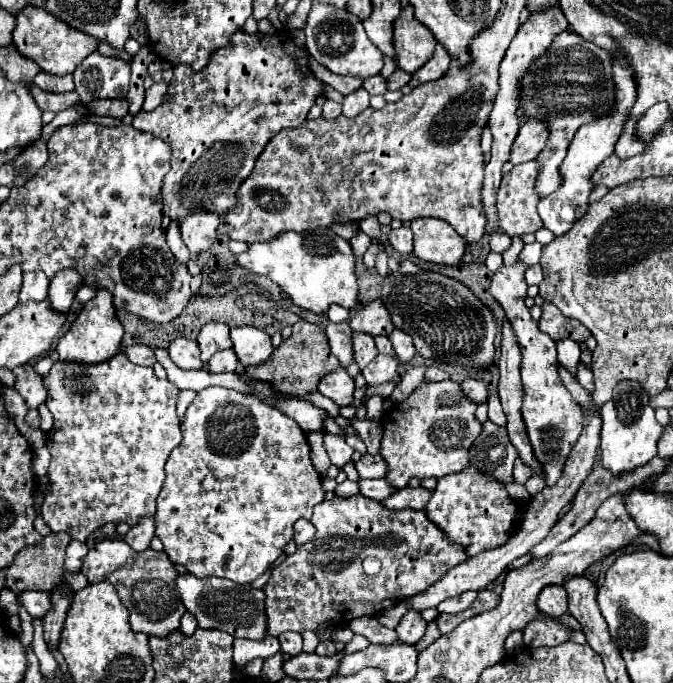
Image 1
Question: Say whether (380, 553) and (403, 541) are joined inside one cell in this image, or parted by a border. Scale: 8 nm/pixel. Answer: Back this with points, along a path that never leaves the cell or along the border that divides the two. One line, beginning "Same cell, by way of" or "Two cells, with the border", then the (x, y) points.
Same cell, by way of (395, 551)

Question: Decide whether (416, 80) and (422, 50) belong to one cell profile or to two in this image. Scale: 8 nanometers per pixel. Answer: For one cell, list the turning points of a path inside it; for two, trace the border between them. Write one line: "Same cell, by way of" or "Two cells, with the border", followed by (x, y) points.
Two cells, with the border (412, 76), (415, 71), (418, 71), (431, 59), (438, 44)

